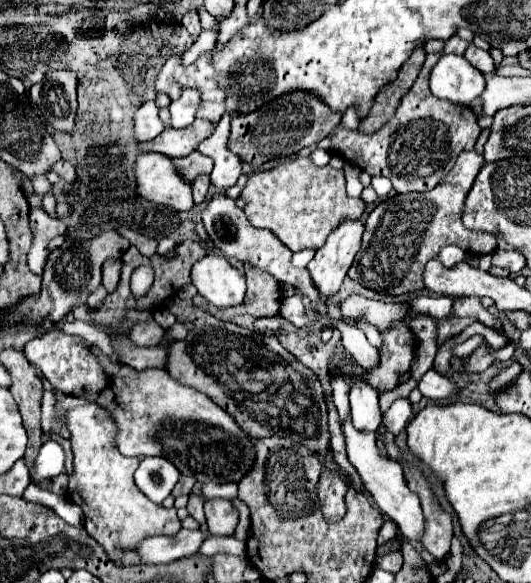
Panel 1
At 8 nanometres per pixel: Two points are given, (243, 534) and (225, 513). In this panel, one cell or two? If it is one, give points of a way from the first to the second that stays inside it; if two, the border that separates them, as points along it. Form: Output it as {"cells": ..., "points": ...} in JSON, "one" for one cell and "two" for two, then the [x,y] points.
{"cells":"two","points":[[231,500],[233,506],[239,511],[238,524],[236,525],[236,530],[234,531],[233,535]]}

